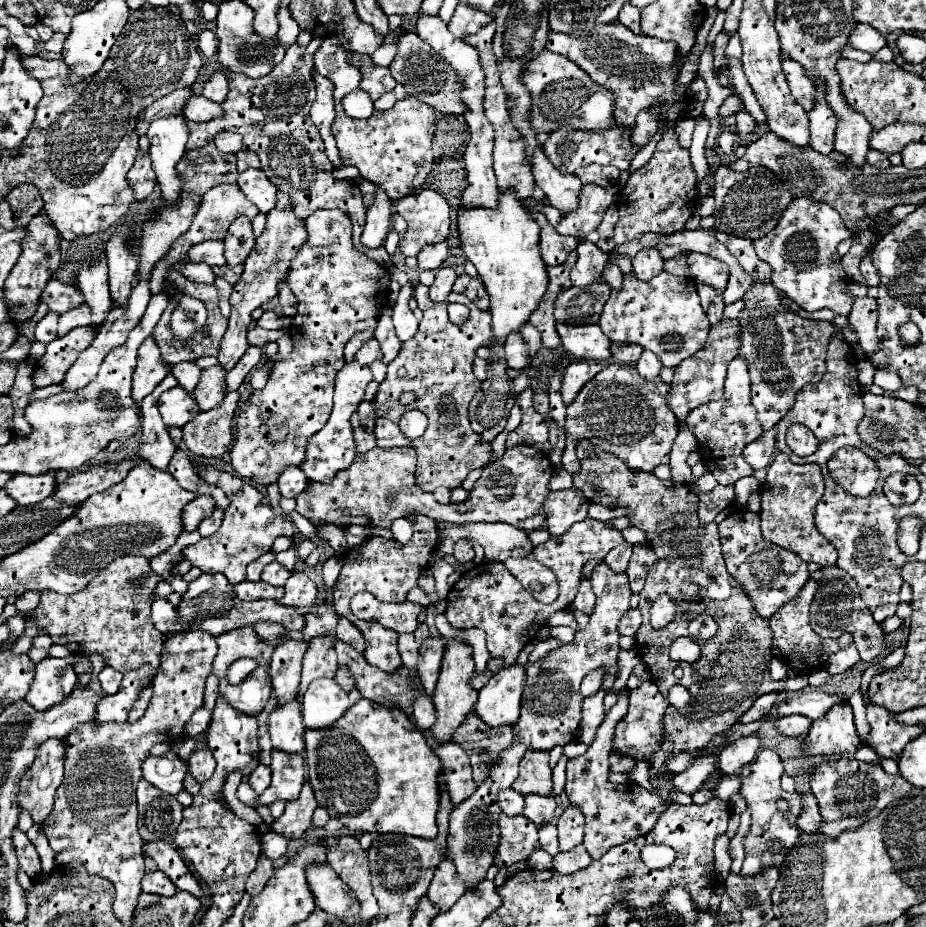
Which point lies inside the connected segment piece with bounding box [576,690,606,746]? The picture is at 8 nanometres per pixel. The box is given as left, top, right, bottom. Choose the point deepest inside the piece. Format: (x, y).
(592, 710)

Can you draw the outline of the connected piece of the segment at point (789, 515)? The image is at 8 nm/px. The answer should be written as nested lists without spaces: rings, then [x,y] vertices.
[[[778,454],[768,466],[766,482],[762,484],[761,532],[766,540],[796,552],[804,562],[816,562],[820,568],[836,564],[836,548],[818,534],[814,526],[814,508],[824,494],[824,478],[818,464],[794,464],[786,454]]]

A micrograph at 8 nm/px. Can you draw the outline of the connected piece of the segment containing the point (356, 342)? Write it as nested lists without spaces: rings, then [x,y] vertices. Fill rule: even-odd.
[[[370,330],[370,332],[360,332],[360,334],[352,336],[352,340],[346,344],[346,350],[344,350],[344,356],[346,356],[346,362],[348,362],[348,364],[354,362],[354,354],[360,350],[360,344],[364,344],[364,340],[372,338],[372,334],[374,334],[374,332]]]

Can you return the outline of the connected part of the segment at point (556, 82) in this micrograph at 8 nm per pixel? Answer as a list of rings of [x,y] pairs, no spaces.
[[[544,50],[528,66],[524,66],[522,82],[532,94],[530,122],[538,132],[554,132],[558,128],[572,128],[584,132],[604,132],[614,122],[616,96],[608,88],[600,88],[580,66],[562,54]]]

